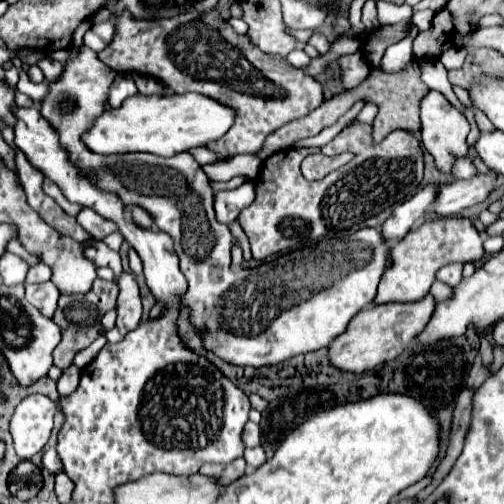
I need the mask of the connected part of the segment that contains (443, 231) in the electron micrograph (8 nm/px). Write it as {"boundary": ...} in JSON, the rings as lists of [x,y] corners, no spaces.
{"boundary":[[[438,217],[418,225],[416,229],[408,231],[404,239],[394,243],[392,259],[394,265],[388,269],[388,273],[384,273],[374,303],[408,303],[422,299],[436,281],[436,273],[440,267],[454,261],[480,263],[484,259],[482,237],[468,217]]]}

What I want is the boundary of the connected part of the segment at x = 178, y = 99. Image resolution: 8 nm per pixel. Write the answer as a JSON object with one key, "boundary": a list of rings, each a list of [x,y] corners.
{"boundary":[[[184,93],[184,95],[134,95],[120,109],[112,109],[102,113],[96,119],[94,127],[84,133],[84,143],[90,151],[112,155],[112,153],[132,153],[146,151],[162,157],[172,157],[174,153],[190,151],[196,147],[206,147],[212,141],[218,141],[236,121],[236,109],[228,105],[200,95],[200,93]]]}

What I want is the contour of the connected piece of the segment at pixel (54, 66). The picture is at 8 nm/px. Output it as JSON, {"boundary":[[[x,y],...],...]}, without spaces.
{"boundary":[[[50,57],[40,59],[36,65],[42,69],[42,73],[44,73],[44,77],[46,77],[48,81],[54,81],[54,79],[58,77],[58,73],[62,71],[62,63],[60,63],[60,61],[52,61]]]}

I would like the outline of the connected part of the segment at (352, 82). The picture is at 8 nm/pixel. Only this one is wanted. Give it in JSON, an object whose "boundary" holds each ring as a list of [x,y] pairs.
{"boundary":[[[362,51],[354,53],[354,55],[344,55],[340,57],[340,69],[342,69],[342,79],[344,79],[344,87],[352,89],[356,87],[368,73],[368,61],[366,55]]]}

